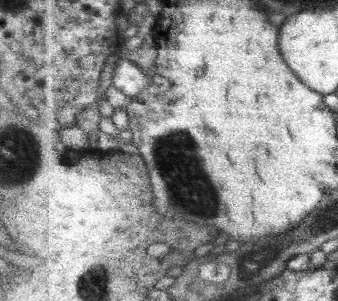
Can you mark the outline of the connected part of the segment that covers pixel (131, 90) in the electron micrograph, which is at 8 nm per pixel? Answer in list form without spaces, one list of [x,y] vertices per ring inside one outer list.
[[[128,58],[120,59],[113,70],[112,84],[128,100],[138,96],[151,80],[152,74],[146,75],[135,62]]]

